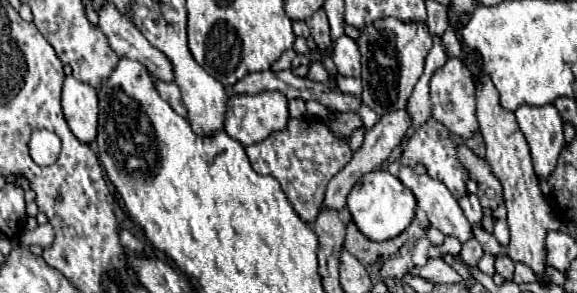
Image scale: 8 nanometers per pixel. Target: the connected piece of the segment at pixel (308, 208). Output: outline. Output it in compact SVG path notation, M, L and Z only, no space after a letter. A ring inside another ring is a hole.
M290 119L284 131L276 131L264 141L246 147L246 155L256 173L266 173L278 179L296 213L312 225L320 213L326 183L352 159L354 153L348 147L348 141L336 137L326 123L314 119Z

